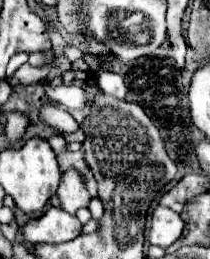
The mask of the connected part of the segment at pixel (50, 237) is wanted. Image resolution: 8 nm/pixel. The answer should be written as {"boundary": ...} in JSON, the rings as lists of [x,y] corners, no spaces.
{"boundary":[[[50,207],[44,215],[26,221],[22,227],[22,235],[30,243],[64,243],[72,241],[80,235],[82,223],[56,207]]]}

